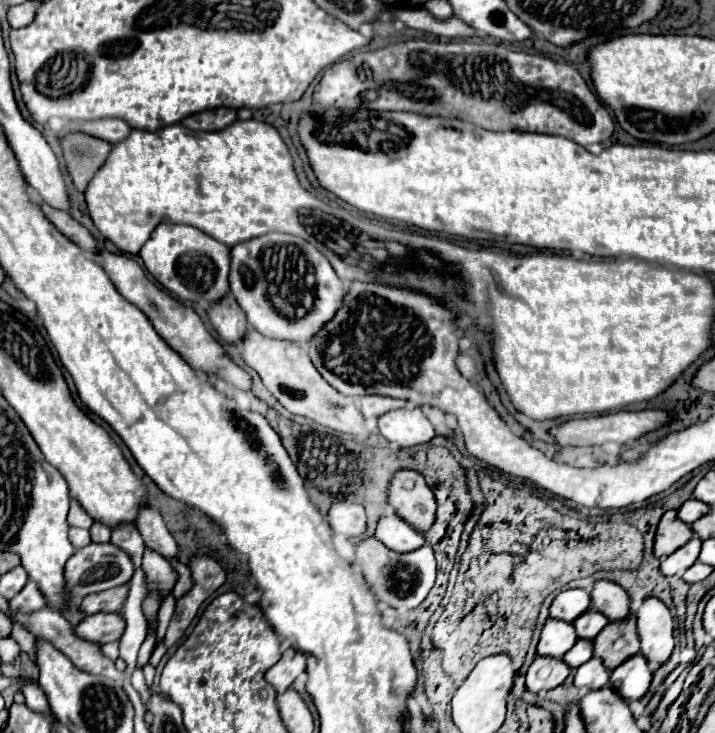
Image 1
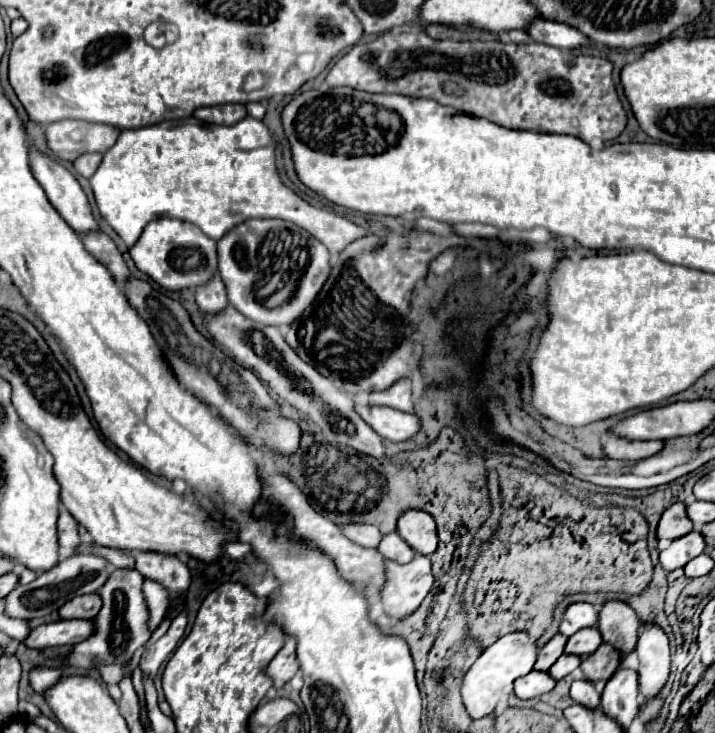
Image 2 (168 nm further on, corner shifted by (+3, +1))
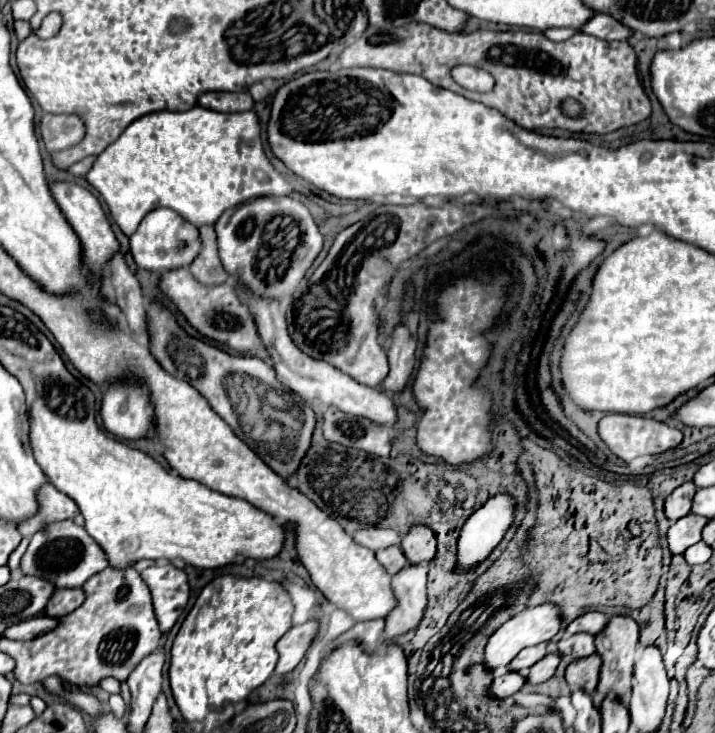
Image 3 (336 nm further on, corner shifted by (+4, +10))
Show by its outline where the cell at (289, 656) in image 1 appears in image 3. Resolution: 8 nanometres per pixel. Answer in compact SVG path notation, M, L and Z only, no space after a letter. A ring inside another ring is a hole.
M308 620L306 624L302 626L294 626L290 628L276 644L276 650L280 654L280 660L276 664L276 674L278 676L286 676L288 672L292 672L298 662L304 658L308 646L312 644L312 640L316 638L318 634L318 626L320 622L318 620Z

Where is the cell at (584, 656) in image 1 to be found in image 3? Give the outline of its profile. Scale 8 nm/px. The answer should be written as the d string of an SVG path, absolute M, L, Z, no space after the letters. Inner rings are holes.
M548 654L548 656L544 656L542 660L538 660L538 662L530 668L530 672L528 672L528 676L526 676L526 682L528 682L528 684L542 684L542 682L546 682L546 680L556 672L558 662L560 662L560 656L558 656L558 654Z

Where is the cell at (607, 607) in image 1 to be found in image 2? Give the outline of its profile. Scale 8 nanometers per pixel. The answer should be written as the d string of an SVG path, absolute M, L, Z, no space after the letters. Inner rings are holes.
M607 601L601 607L597 627L603 635L603 641L623 651L623 657L627 657L633 651L639 635L639 617L625 601Z

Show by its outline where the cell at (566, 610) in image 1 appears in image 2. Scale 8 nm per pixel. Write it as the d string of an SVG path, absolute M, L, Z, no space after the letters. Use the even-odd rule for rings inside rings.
M571 603L561 619L559 631L565 637L571 637L575 631L583 629L583 627L593 627L597 625L597 609L591 603Z

